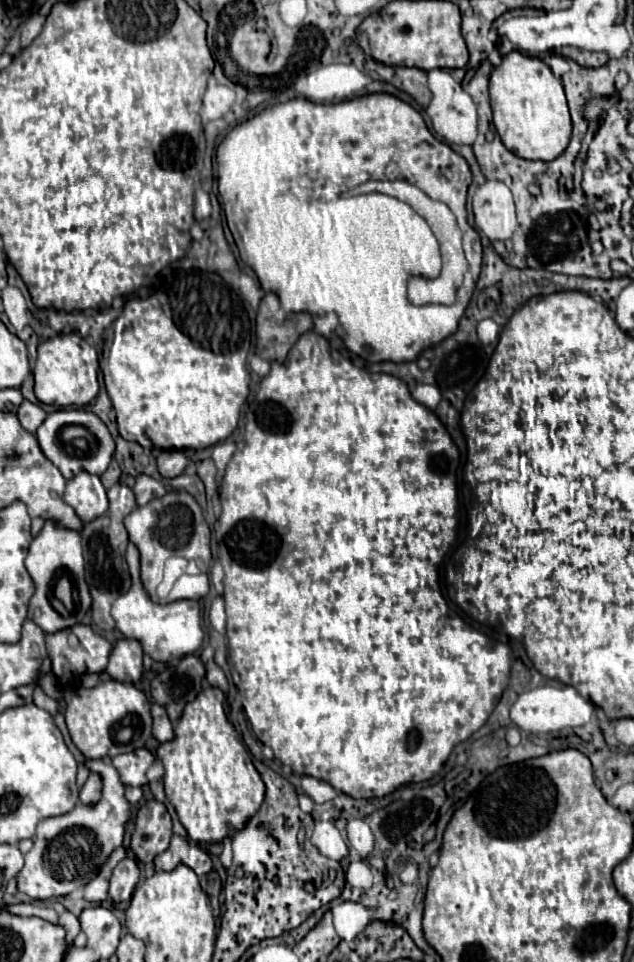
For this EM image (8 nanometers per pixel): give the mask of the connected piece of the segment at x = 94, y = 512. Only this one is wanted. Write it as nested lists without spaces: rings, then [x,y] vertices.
[[[80,471],[74,479],[66,483],[64,501],[78,513],[84,523],[108,511],[108,497],[100,477],[86,471]]]

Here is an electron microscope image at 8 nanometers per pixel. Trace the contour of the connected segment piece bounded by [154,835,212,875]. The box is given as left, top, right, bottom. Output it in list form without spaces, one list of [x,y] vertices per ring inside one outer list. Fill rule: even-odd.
[[[174,835],[170,841],[170,849],[158,855],[154,865],[156,869],[172,871],[180,863],[188,865],[196,875],[206,875],[208,871],[212,871],[212,859],[206,851],[202,851],[198,845],[190,845],[184,837]]]

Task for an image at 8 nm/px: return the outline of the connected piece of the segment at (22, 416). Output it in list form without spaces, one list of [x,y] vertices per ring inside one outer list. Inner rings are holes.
[[[24,401],[20,405],[20,409],[18,409],[18,419],[20,419],[22,427],[26,431],[30,431],[30,433],[36,433],[36,429],[42,425],[42,421],[46,419],[46,415],[48,413],[42,407],[38,407],[38,405],[30,403],[30,401]]]

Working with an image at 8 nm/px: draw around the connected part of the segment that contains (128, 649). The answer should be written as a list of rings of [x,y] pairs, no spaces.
[[[116,639],[112,643],[106,673],[118,681],[140,681],[142,677],[142,645],[136,639]]]

